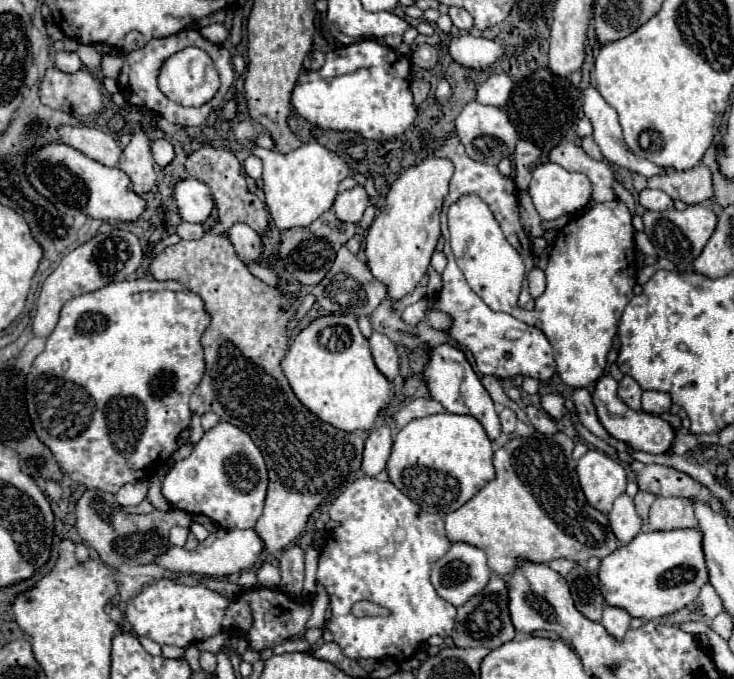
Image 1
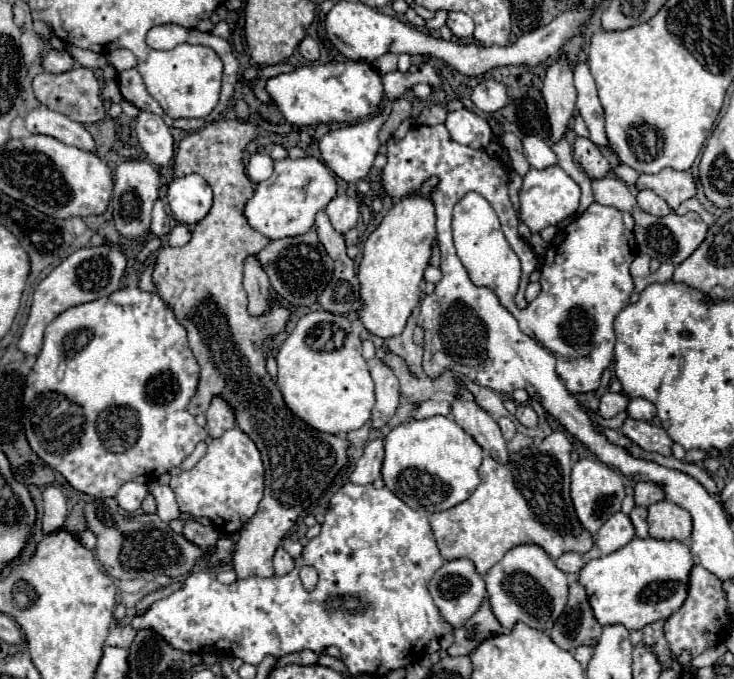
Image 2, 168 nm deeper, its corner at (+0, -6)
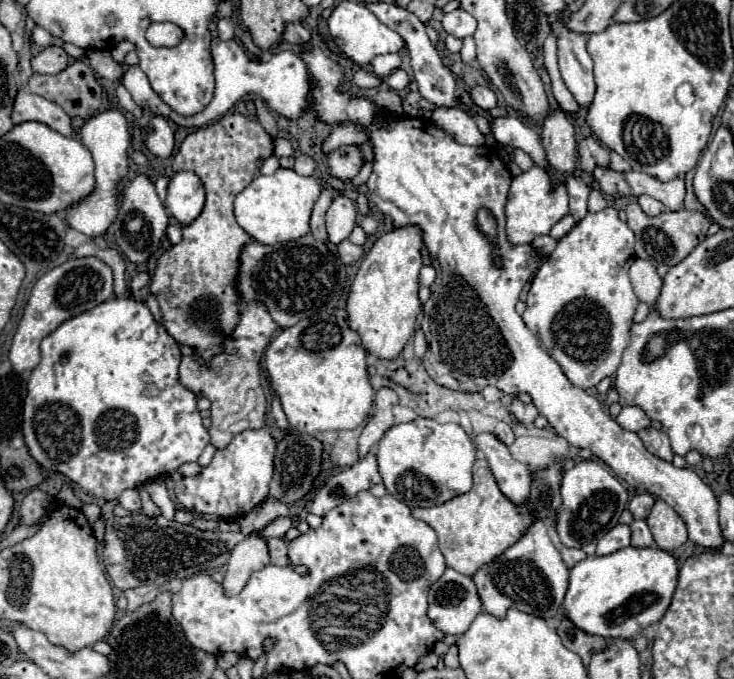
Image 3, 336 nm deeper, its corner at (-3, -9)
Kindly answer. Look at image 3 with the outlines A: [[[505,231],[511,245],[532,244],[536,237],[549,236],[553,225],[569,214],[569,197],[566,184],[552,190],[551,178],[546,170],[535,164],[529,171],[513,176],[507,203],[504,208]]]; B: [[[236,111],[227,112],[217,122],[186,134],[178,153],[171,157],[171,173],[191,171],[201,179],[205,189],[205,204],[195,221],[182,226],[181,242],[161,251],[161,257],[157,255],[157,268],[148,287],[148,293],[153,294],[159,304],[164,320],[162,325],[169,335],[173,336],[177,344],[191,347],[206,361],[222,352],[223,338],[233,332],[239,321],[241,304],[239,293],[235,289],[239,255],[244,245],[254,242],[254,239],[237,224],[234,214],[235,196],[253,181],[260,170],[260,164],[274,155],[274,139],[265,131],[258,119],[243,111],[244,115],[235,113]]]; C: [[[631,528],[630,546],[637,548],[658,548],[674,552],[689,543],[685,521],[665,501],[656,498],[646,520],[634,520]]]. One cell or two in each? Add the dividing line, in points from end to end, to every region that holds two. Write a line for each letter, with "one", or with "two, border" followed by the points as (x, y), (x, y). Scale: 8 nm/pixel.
A: one
B: one
C: two, border (646, 520), (646, 525), (650, 530), (655, 546)

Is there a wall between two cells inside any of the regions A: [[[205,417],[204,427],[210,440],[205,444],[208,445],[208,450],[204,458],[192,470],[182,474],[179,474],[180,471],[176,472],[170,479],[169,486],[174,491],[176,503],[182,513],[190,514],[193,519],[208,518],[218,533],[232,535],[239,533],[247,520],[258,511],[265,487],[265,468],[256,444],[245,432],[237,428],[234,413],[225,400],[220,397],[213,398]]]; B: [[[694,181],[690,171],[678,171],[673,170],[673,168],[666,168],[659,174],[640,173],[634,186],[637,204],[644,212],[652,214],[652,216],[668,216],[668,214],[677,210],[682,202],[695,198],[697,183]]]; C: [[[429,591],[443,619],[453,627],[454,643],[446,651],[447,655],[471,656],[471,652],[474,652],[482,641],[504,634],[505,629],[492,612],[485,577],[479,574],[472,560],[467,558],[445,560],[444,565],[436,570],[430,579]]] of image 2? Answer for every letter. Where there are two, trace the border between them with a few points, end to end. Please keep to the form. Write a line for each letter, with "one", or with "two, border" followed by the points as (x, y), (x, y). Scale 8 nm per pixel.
A: two, border (236, 428), (232, 427), (218, 437), (210, 438)
B: two, border (636, 191), (649, 188), (657, 193), (673, 211)
C: two, border (486, 596), (477, 607), (477, 610), (459, 627), (453, 629)

